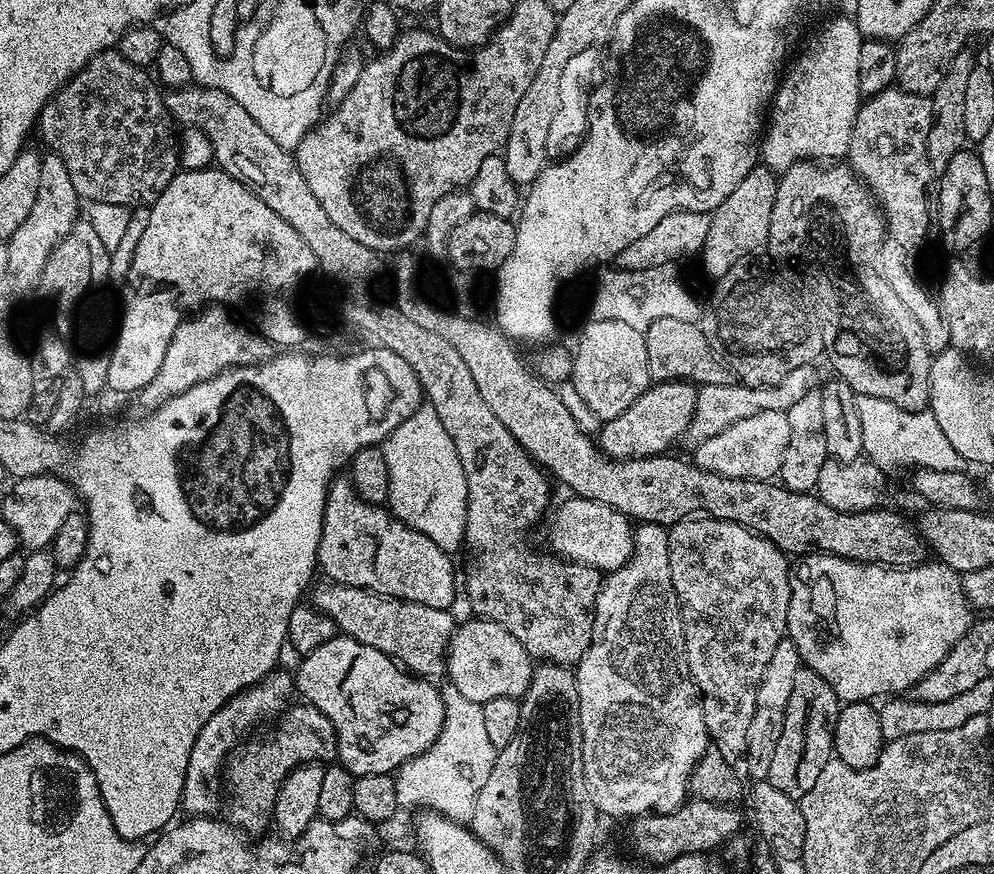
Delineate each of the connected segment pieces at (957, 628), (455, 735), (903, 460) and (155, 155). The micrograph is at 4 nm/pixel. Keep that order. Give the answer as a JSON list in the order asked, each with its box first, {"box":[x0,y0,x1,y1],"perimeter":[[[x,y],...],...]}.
[{"box":[786,554,974,702],"perimeter":[[[827,554],[805,556],[797,564],[800,565],[790,572],[792,589],[786,636],[798,646],[803,667],[822,674],[841,702],[872,702],[875,696],[907,693],[950,654],[962,634],[972,629],[974,609],[962,590],[961,573],[945,564],[925,562],[910,568],[893,568],[887,564],[860,564]]]},{"box":[395,686,498,822],"perimeter":[[[448,686],[442,692],[444,721],[438,738],[420,756],[411,756],[395,773],[398,802],[405,809],[440,812],[457,822],[471,821],[478,790],[496,761],[498,749],[486,734],[486,722],[480,705],[470,702],[457,688]]]},{"box":[855,396,966,471],"perimeter":[[[856,396],[855,399],[859,421],[862,422],[863,455],[879,468],[965,471],[966,461],[954,446],[950,446],[946,433],[942,426],[938,426],[938,418],[934,418],[931,410],[911,412],[902,406],[894,406],[894,402],[886,402],[886,398],[873,396]]]},{"box":[39,50,178,206],"perimeter":[[[118,50],[94,54],[82,70],[54,93],[40,111],[39,132],[48,143],[47,151],[62,158],[76,195],[84,202],[150,206],[178,171],[178,132],[164,105],[161,89],[145,69],[126,62]]]}]

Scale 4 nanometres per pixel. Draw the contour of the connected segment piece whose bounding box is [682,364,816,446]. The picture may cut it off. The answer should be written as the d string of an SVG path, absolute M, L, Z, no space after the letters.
M812 364L798 366L798 370L790 370L782 382L774 386L758 386L752 388L749 384L735 383L726 386L703 385L698 391L698 402L694 410L694 418L690 418L690 426L682 437L683 443L695 446L706 442L706 438L714 438L714 434L722 434L726 426L734 426L734 422L742 422L742 418L751 418L754 414L762 414L766 410L787 412L794 402L805 399L808 392L816 384L816 372Z

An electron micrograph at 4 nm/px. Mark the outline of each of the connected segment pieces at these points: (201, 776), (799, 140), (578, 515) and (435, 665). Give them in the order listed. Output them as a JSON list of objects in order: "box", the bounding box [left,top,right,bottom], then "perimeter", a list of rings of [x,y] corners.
[{"box":[180,671,294,817],"perimeter":[[[280,671],[269,672],[257,684],[252,684],[249,688],[244,688],[238,694],[234,694],[218,710],[214,710],[214,714],[210,714],[210,722],[206,722],[206,726],[202,726],[198,738],[194,738],[194,746],[190,750],[190,762],[186,766],[186,778],[180,799],[181,809],[189,817],[212,816],[219,804],[221,807],[222,773],[225,771],[229,752],[249,735],[247,732],[263,716],[274,715],[273,717],[275,717],[289,707],[288,699],[291,698],[292,692],[294,696],[294,676],[291,671]]]},{"box":[758,19,864,174],"perimeter":[[[855,19],[832,20],[817,34],[816,41],[796,61],[791,61],[790,67],[783,73],[776,95],[772,97],[770,115],[758,144],[762,164],[769,171],[779,174],[794,166],[799,160],[809,158],[847,157],[850,134],[854,130],[854,118],[862,103],[858,90],[858,54],[862,51],[864,39]]]},{"box":[547,494,633,568],"perimeter":[[[572,494],[547,517],[548,544],[555,555],[573,564],[589,564],[592,568],[621,568],[632,556],[633,521],[614,506]]]},{"box":[311,582,458,678],"perimeter":[[[323,582],[311,589],[311,603],[336,623],[343,635],[382,650],[405,669],[421,678],[443,677],[446,672],[448,644],[458,627],[458,620],[446,608],[422,606],[418,602],[383,596],[368,588]]]}]

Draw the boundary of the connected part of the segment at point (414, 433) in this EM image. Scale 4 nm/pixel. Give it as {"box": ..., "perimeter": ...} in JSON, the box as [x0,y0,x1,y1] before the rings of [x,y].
{"box":[382,410,468,553],"perimeter":[[[431,410],[410,414],[383,441],[382,449],[389,467],[386,504],[392,515],[426,534],[445,552],[453,553],[464,541],[468,487],[458,450],[454,450],[454,442],[446,434],[446,426],[442,426],[438,414]]]}

